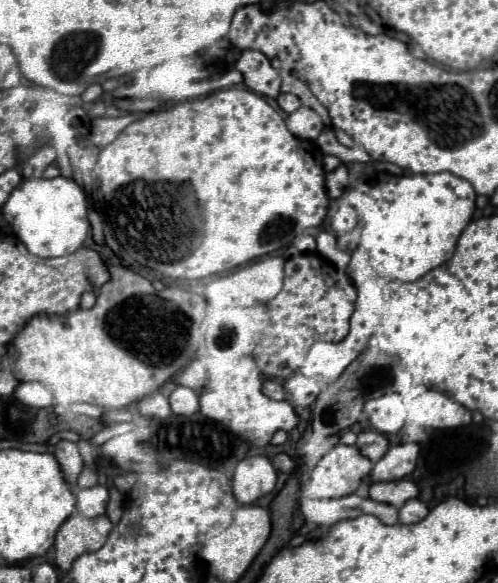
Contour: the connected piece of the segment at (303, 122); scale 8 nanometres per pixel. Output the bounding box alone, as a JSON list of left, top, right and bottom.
[286,107,324,141]

